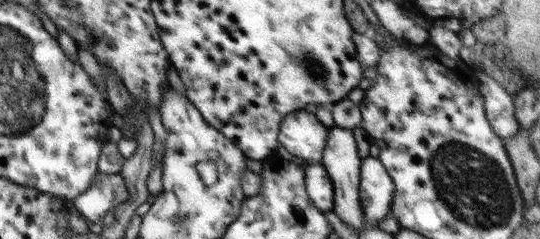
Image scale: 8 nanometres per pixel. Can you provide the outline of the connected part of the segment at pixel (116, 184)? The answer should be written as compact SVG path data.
M98 171L90 187L72 200L83 217L96 222L128 198L129 191L120 173L105 174Z

